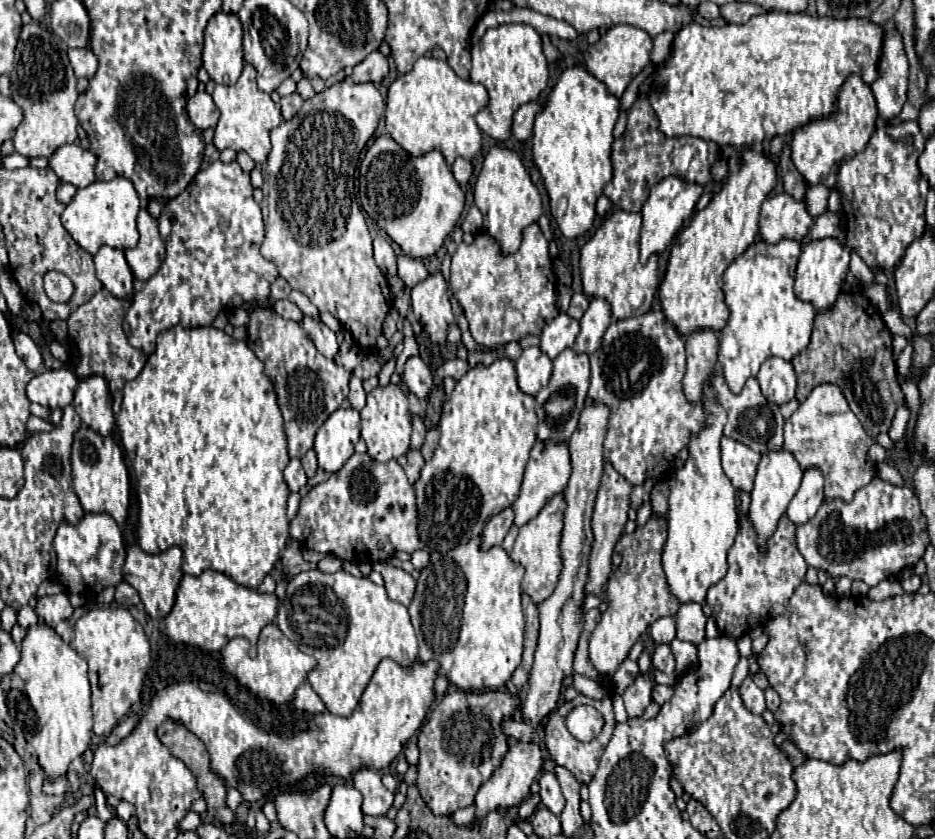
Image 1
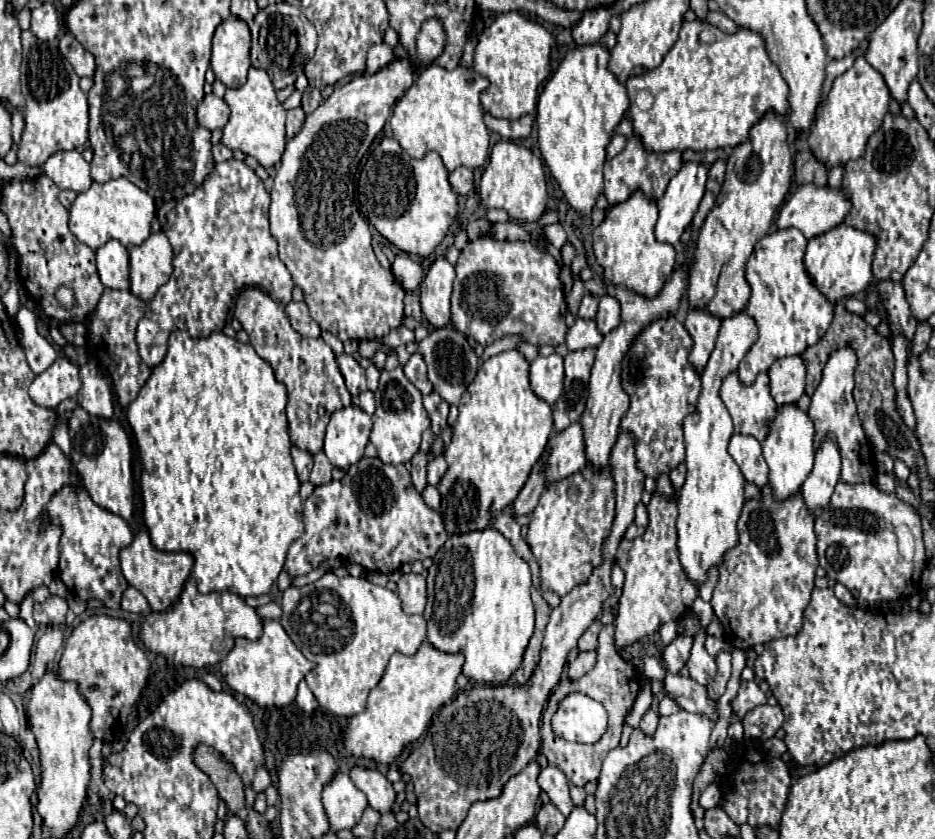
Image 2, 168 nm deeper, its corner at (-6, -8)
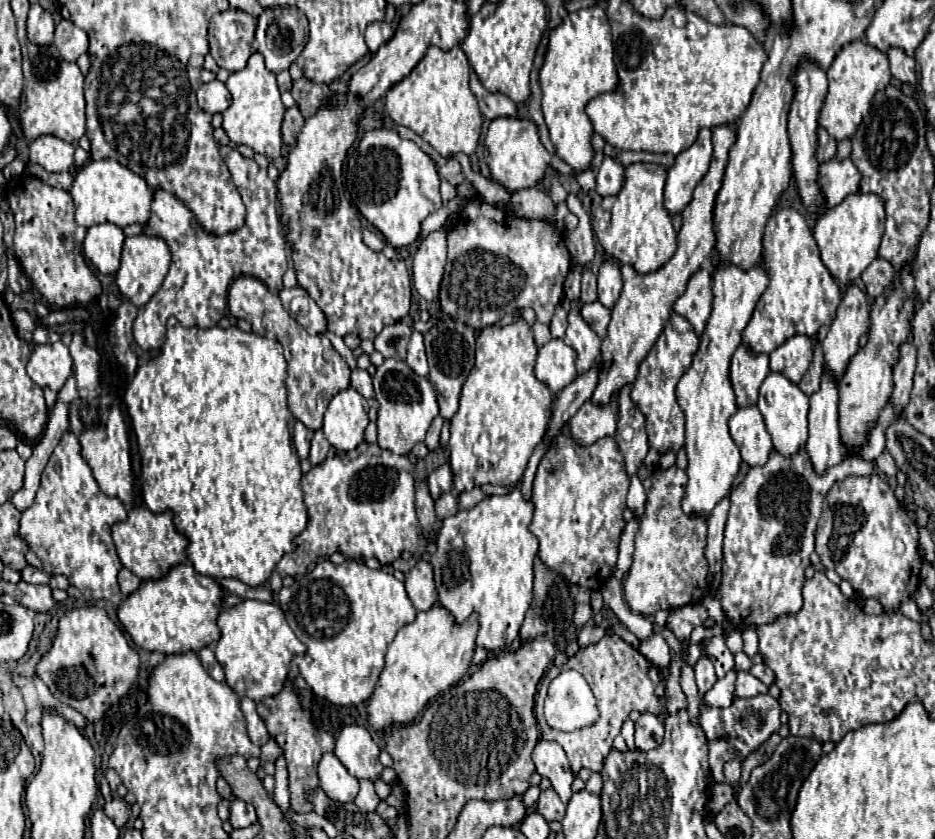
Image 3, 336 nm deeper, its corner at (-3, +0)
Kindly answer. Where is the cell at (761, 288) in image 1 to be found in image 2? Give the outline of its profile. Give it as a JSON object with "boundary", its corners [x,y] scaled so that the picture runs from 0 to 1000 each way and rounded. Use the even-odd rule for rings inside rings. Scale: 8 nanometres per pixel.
{"boundary":[[[853,272],[828,274],[819,279],[806,296],[798,334],[804,343],[798,372],[809,381],[813,400],[791,431],[789,448],[796,458],[804,458],[813,443],[819,443],[832,427],[858,422],[864,412],[873,410],[890,386],[892,362],[871,341],[860,319],[860,300],[864,286]]]}

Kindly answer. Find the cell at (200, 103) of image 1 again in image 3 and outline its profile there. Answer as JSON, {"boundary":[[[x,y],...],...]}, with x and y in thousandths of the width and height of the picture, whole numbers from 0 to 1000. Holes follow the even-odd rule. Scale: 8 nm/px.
{"boundary":[[[228,95],[224,100],[217,100],[211,110],[211,122],[213,129],[224,133],[224,136],[232,136],[232,133],[241,133],[247,124],[247,112],[241,105],[239,98]]]}

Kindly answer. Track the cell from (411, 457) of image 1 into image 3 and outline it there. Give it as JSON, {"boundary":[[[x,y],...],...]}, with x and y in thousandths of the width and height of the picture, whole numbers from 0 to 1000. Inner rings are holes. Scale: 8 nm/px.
{"boundary":[[[476,586],[472,589],[467,596],[465,596],[465,610],[467,610],[467,617],[474,620],[478,615],[484,615],[489,610],[489,596],[482,586]]]}

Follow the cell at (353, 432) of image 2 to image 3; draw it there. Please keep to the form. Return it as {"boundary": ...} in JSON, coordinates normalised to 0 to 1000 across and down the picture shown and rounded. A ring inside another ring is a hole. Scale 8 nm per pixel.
{"boundary":[[[378,462],[356,472],[345,501],[345,515],[352,529],[369,539],[382,534],[382,529],[388,527],[388,515],[395,505],[393,489],[393,477]]]}

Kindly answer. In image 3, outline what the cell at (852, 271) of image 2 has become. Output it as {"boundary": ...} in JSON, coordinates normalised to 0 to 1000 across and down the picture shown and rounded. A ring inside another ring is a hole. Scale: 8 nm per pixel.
{"boundary":[[[910,231],[897,246],[884,250],[870,269],[870,284],[876,293],[878,310],[889,329],[908,341],[921,331],[921,324],[938,308],[942,281],[947,277],[944,241],[936,231]]]}

